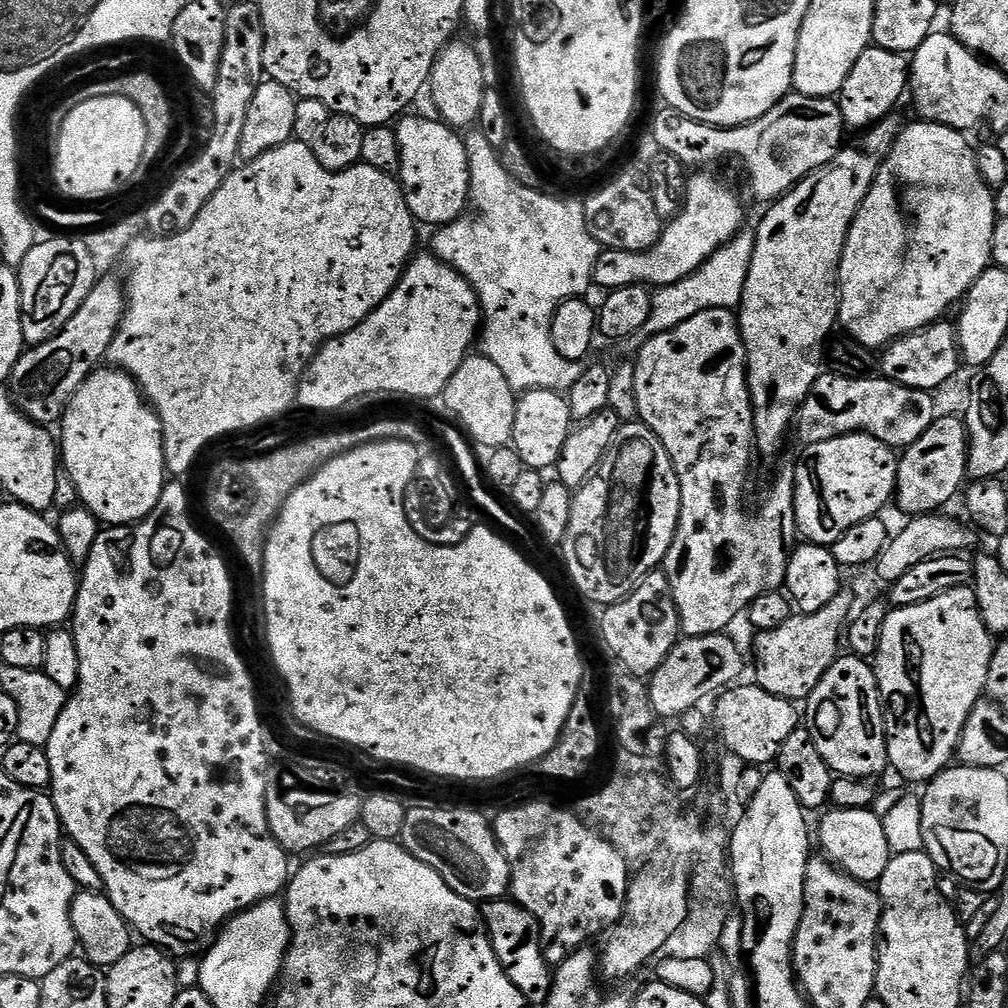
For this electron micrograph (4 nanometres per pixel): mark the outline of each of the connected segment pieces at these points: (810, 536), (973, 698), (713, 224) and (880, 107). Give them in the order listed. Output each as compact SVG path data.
M865 432L830 438L803 449L796 470L796 527L807 543L831 546L850 526L879 517L893 499L898 474L897 449Z
M975 587L946 590L921 604L905 608L896 606L889 611L882 626L874 667L880 687L880 702L884 706L888 763L893 769L896 767L902 779L923 785L953 763L966 718L970 718L974 706L985 695L986 674L990 674L993 647L994 636L980 616Z
M700 170L688 184L688 189L683 189L682 203L678 211L671 220L663 225L658 242L645 252L619 252L613 248L601 251L596 265L592 271L592 284L595 287L611 290L614 288L625 288L626 286L638 286L643 284L649 289L655 290L665 288L698 270L702 262L706 262L712 257L717 248L721 248L726 241L731 240L737 232L745 227L744 208L740 205L740 200L736 197L736 192L724 180L719 180L716 176L711 176L711 171Z
M869 46L860 55L858 62L854 62L854 70L850 70L850 74L838 94L838 103L845 129L867 130L877 124L879 120L893 115L897 111L896 103L903 96L905 99L906 93L909 91L909 71L910 60L905 53Z

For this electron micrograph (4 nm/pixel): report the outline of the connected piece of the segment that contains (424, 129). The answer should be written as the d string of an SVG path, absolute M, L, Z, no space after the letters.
M407 116L395 125L400 151L398 179L406 202L421 225L452 224L465 215L470 204L470 170L461 133L439 118Z

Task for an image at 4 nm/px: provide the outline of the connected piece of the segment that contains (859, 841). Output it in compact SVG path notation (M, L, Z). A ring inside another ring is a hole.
M833 807L831 811L825 811L823 813L825 816L820 820L820 844L824 847L823 855L836 867L842 869L847 876L853 876L863 884L875 885L880 881L886 866L893 858L882 820L871 808L846 810Z

